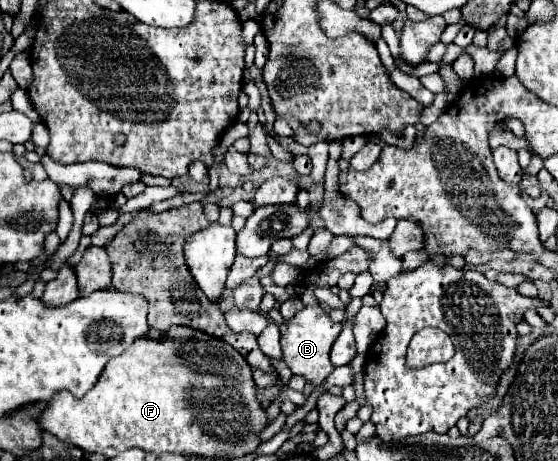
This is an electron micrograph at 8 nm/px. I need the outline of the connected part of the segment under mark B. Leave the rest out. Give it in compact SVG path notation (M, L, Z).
M316 301L308 303L286 323L286 331L282 333L280 343L286 365L292 369L294 375L302 375L314 385L320 385L334 371L334 365L330 363L330 347L334 339L340 335L340 331L342 331L342 323L334 323L330 315Z

